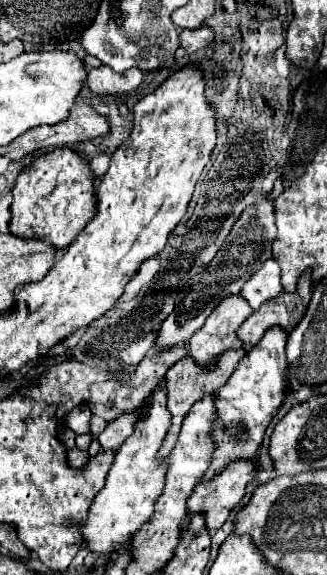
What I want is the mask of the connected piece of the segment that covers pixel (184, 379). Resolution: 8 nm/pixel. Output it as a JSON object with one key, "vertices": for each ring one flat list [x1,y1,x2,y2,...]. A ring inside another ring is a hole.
{"vertices":[[245,348,243,350,229,350,227,354,223,354,223,358,219,358,219,362,215,362,215,366,211,366,211,370,203,370,203,366,195,366,195,360,191,356,181,358,179,362,175,362,171,366,171,370,167,372,167,382,165,382,165,394,167,394,167,410,171,412,171,428,167,438,163,440,163,446,159,450,159,462,161,458,167,458,177,442,177,436,181,432,181,422,187,416,189,408,201,400,203,396,211,396,217,394,217,390,229,380,229,376,233,374,235,366,239,364,239,360,245,356]]}

